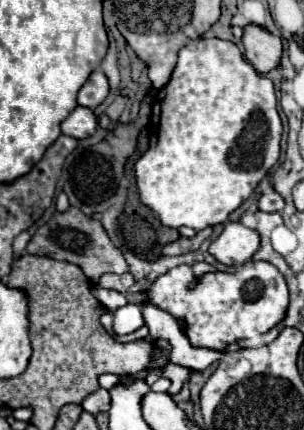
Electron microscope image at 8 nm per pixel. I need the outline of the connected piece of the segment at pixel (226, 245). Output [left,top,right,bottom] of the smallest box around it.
[209,221,259,265]

